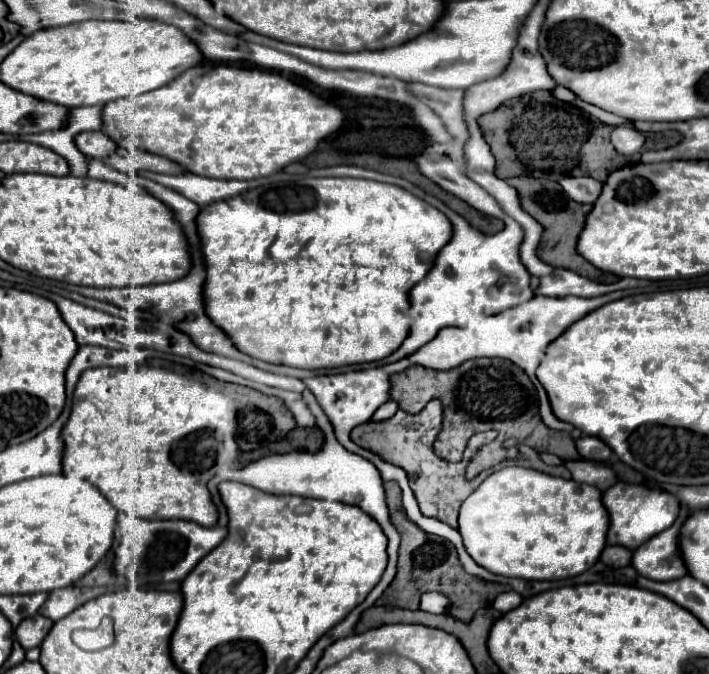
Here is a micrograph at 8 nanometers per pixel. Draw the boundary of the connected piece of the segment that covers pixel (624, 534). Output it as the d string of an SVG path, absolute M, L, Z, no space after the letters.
M616 482L604 492L604 506L610 512L608 544L620 544L630 550L636 550L658 532L670 528L678 518L678 498L670 492L646 488L644 484Z

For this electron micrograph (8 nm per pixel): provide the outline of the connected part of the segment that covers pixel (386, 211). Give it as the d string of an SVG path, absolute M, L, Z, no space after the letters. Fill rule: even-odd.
M302 178L284 186L262 186L240 194L238 198L228 198L226 202L214 202L214 206L204 206L198 214L198 230L202 238L202 252L206 260L206 284L204 300L206 314L232 338L232 342L254 358L262 358L274 364L286 364L294 368L338 368L348 364L374 362L396 352L410 334L410 290L430 272L434 260L442 246L452 238L450 220L434 206L414 196L412 192L382 184L376 180L362 178Z

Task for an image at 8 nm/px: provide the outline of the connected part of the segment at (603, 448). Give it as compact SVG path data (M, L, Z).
M580 436L576 440L576 448L586 460L608 460L612 456L610 446L596 436Z

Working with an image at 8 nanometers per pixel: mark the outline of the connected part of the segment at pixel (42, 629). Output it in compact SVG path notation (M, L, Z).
M36 614L36 616L30 616L26 620L20 622L20 626L16 628L16 640L22 644L22 648L30 650L30 648L38 648L42 644L42 640L46 638L46 634L50 632L52 628L52 620L42 616L42 614Z

